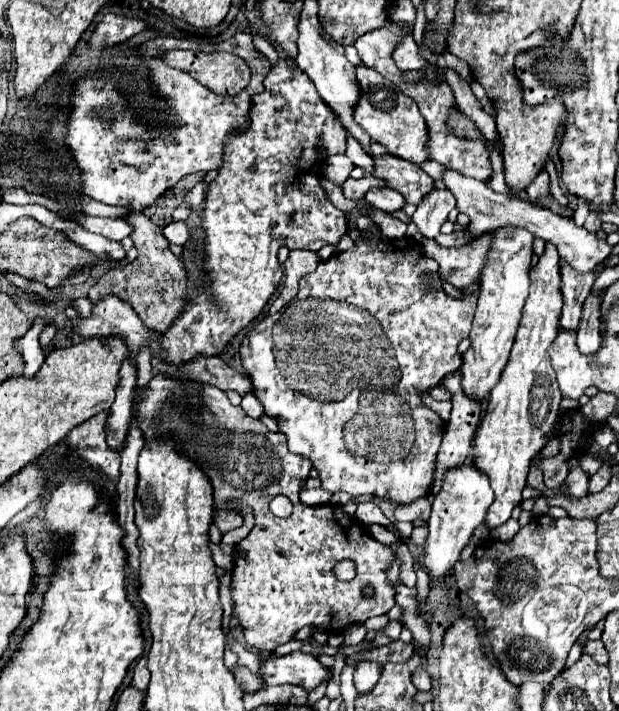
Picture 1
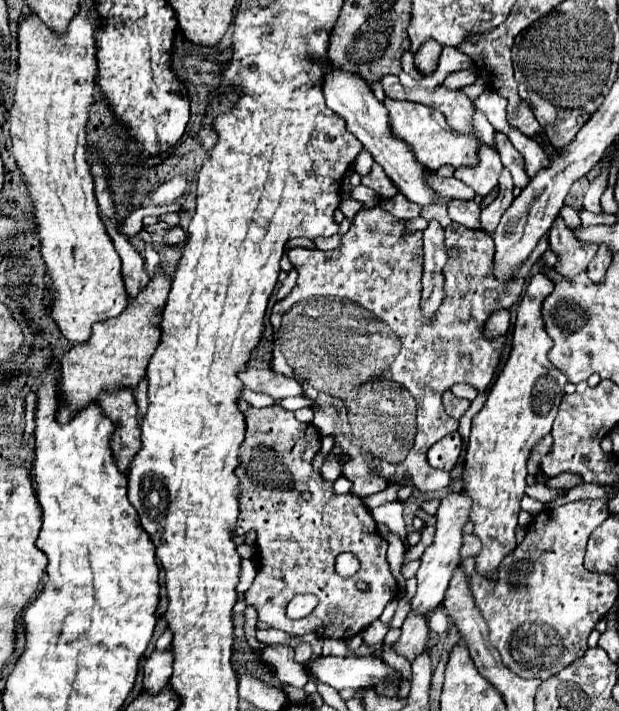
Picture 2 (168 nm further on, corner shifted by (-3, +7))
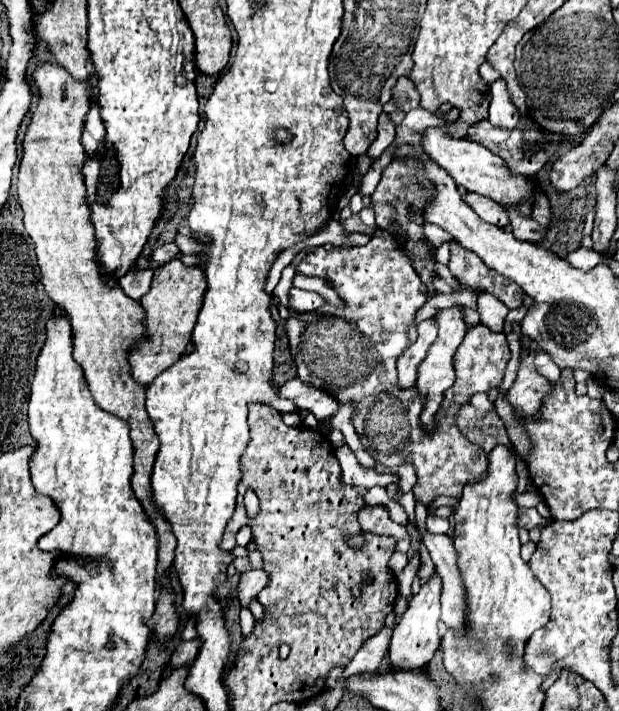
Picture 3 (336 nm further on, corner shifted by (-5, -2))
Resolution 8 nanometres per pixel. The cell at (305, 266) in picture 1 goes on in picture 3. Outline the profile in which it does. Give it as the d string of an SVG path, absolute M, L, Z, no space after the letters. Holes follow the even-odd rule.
M290 288L288 300L290 300L290 310L298 310L298 312L316 310L318 306L324 304L324 298L320 294L306 292L306 290L300 290L300 288Z

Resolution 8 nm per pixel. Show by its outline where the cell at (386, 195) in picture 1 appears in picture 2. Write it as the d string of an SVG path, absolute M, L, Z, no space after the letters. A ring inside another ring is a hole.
M398 193L394 199L386 201L382 199L382 209L386 209L388 213L392 213L394 217L398 219L414 219L414 217L420 217L420 205L414 205L410 201L406 201L406 197L402 197L402 193Z

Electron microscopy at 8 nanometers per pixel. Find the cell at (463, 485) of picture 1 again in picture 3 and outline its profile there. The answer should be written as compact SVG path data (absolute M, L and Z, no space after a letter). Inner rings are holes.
M438 572L430 576L428 582L420 586L420 592L412 596L410 608L404 612L402 620L392 632L390 638L390 660L396 670L420 670L424 668L434 652L440 648L440 594L442 594L442 578Z

